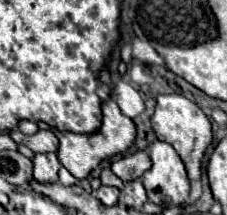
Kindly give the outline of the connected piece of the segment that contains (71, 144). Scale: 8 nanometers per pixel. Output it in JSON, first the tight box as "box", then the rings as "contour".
{"box":[58,96,136,180],"contour":[[[110,96],[108,100],[102,102],[102,126],[100,132],[94,134],[72,134],[72,132],[64,132],[60,136],[60,146],[58,146],[58,160],[62,166],[66,166],[70,170],[72,176],[76,176],[78,180],[86,178],[102,160],[112,158],[114,154],[122,154],[126,152],[134,138],[136,138],[136,124],[124,116],[116,104],[116,100]]]}

